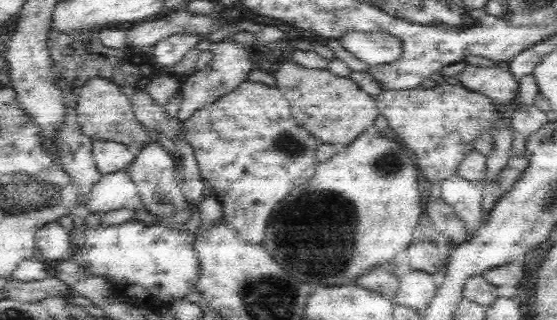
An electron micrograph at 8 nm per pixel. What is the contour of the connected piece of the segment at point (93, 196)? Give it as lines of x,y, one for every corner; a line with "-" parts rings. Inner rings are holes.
126,171
103,175
86,199
88,214
107,214
121,208
143,209
136,184

